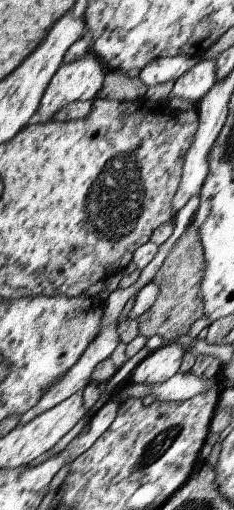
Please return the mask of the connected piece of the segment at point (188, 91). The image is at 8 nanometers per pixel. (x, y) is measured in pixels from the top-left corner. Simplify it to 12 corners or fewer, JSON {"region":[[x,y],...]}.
{"region":[[199,61],[176,79],[170,97],[198,101],[216,82],[216,61]]}

